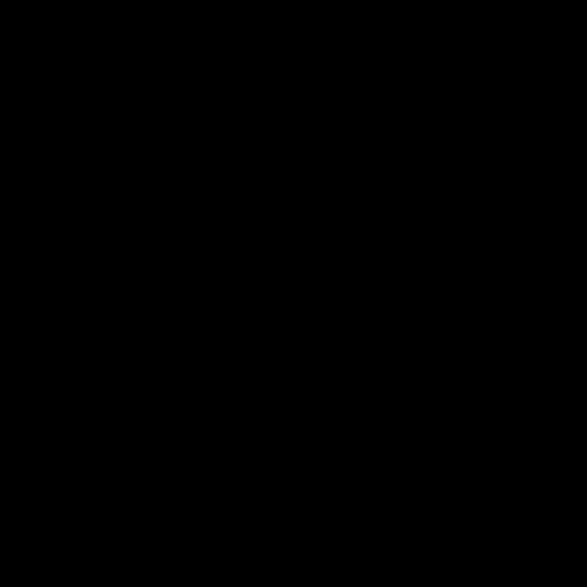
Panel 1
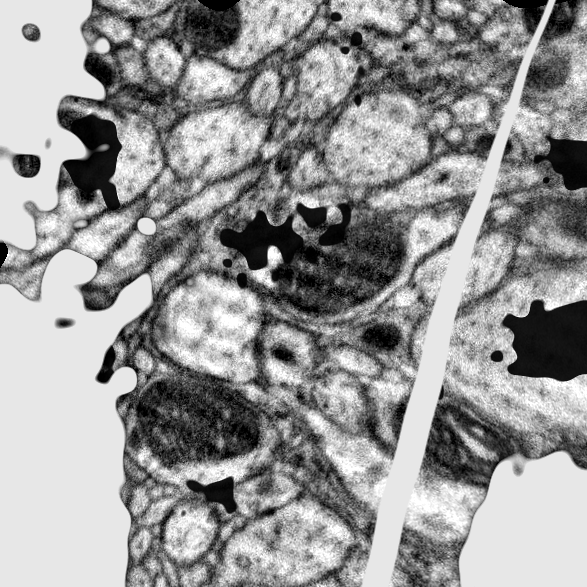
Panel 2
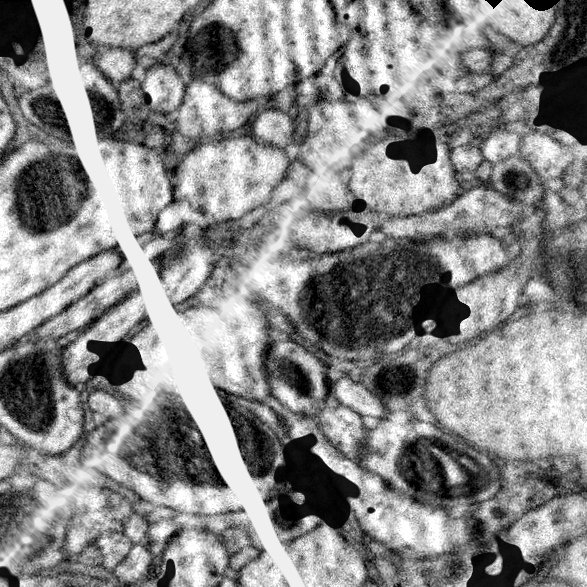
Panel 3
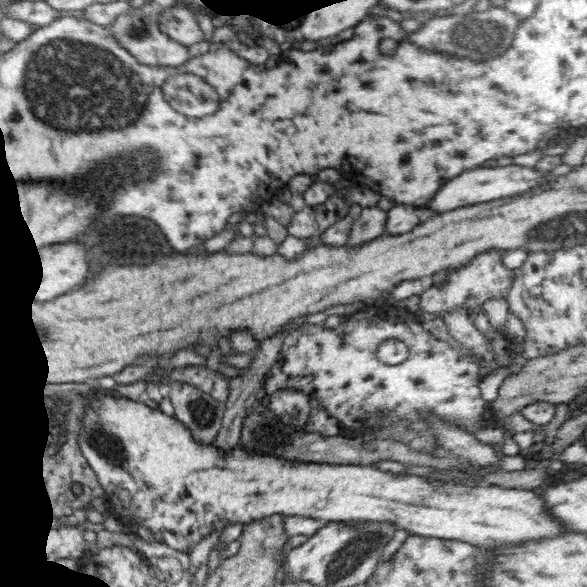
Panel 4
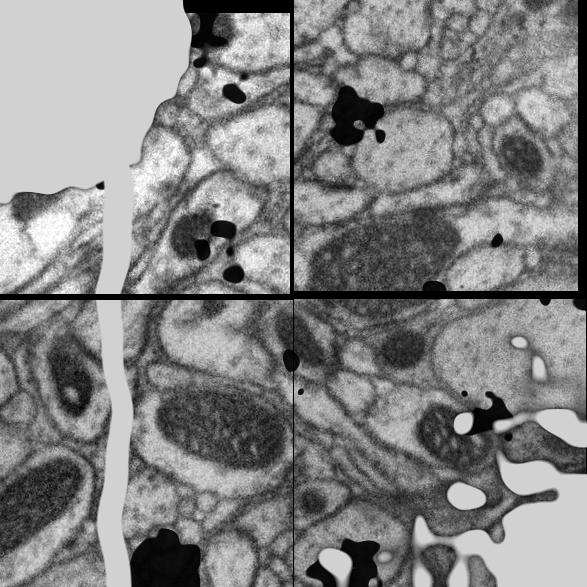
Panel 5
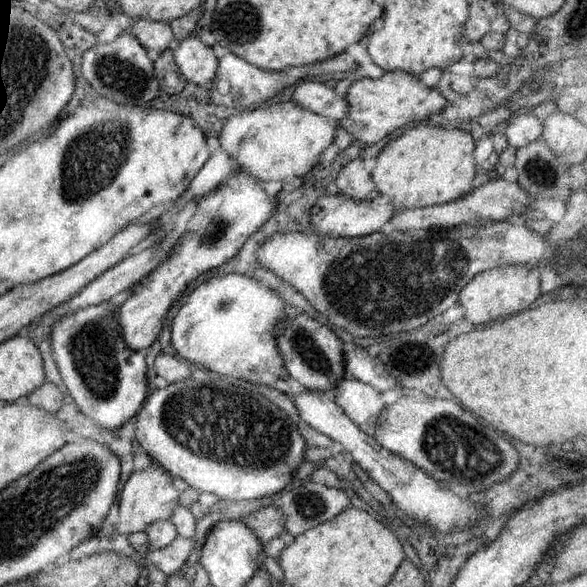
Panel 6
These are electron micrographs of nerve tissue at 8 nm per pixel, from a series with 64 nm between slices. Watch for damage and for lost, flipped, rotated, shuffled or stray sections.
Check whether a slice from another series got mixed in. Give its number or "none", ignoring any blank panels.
4

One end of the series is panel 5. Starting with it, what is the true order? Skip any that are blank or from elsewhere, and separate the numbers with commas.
5, 6, 3, 2

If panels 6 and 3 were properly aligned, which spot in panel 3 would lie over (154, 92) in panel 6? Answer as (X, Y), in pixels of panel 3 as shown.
(120, 125)

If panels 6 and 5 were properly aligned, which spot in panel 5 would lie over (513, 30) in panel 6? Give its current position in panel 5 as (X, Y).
(475, 7)

